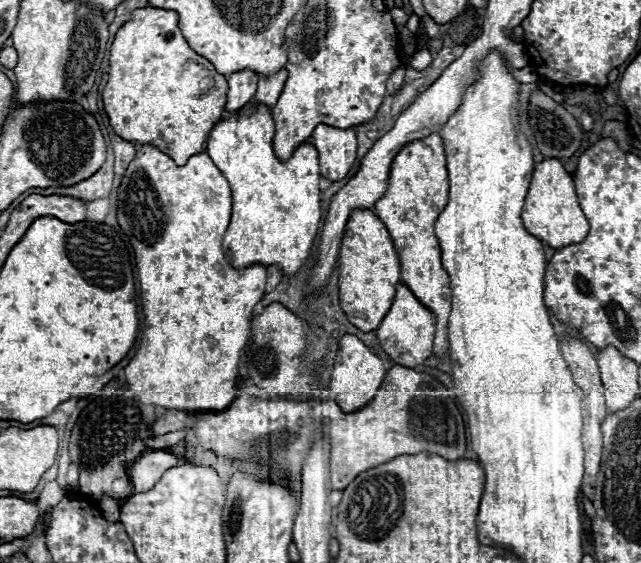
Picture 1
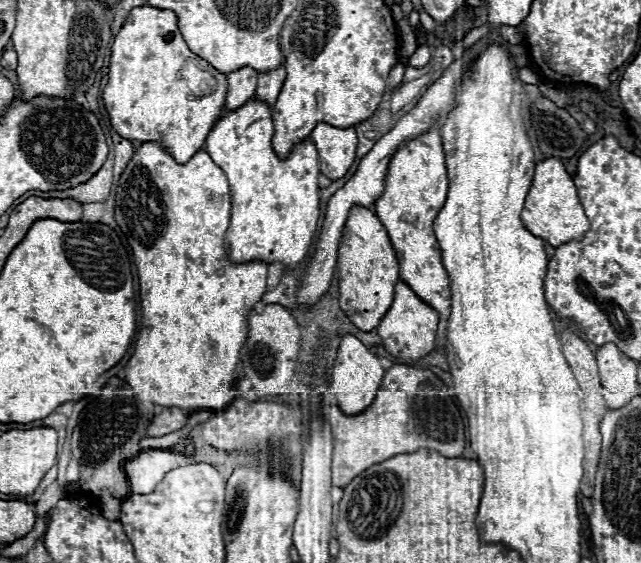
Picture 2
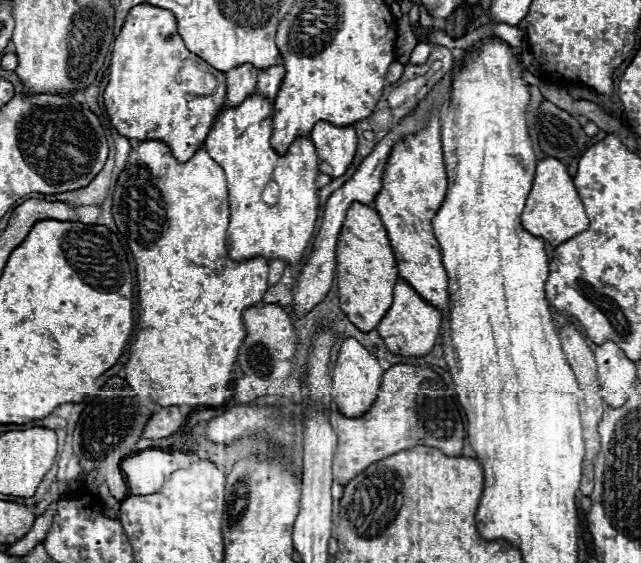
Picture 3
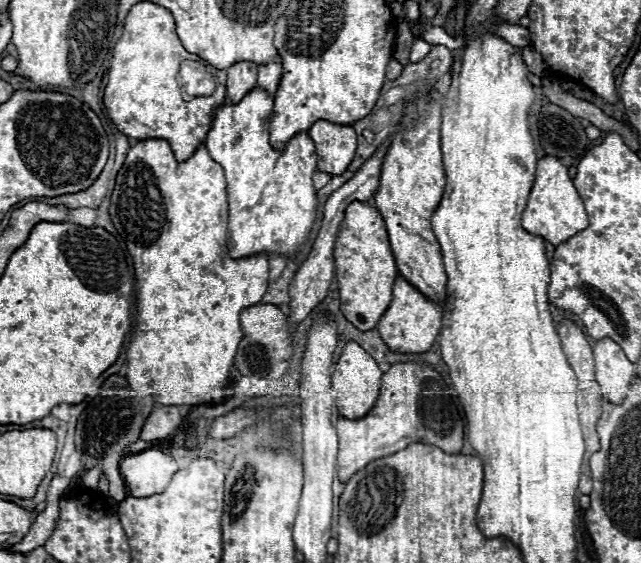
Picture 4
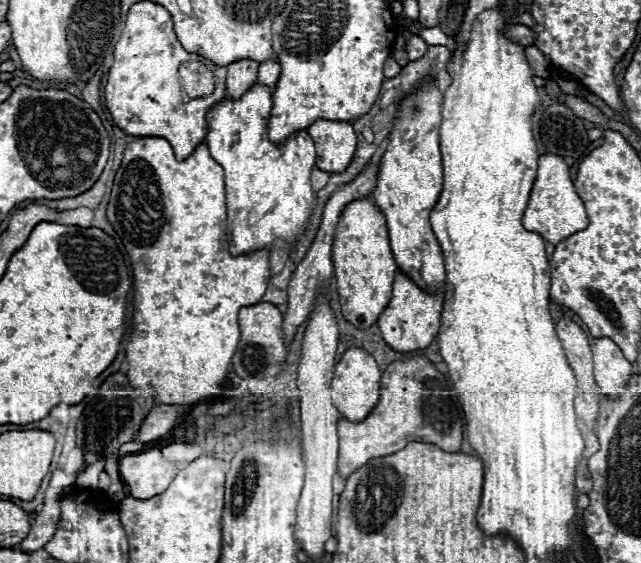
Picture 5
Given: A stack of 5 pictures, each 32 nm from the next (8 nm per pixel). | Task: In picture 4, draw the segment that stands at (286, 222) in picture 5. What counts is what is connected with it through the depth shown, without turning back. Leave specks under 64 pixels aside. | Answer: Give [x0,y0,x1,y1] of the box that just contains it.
[204,88,316,258]

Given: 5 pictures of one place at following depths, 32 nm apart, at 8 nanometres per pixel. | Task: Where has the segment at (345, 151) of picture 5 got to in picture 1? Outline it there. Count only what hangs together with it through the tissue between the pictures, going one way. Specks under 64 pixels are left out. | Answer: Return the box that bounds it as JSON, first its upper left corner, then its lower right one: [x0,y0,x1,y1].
[310,124,356,182]

